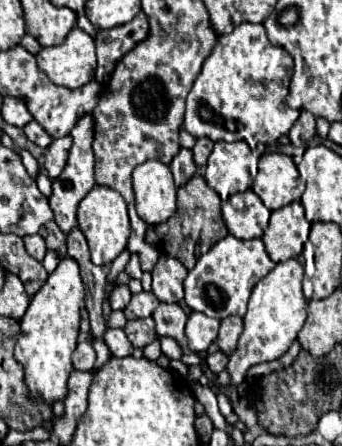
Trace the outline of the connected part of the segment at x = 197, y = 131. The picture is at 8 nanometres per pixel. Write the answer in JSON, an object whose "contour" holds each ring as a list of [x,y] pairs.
{"contour":[[[241,23],[231,33],[219,35],[215,49],[205,59],[203,69],[187,95],[187,111],[183,127],[195,139],[207,137],[211,141],[247,141],[251,149],[255,149],[257,143],[273,143],[281,135],[289,133],[289,129],[299,117],[299,111],[291,109],[285,103],[291,75],[293,75],[293,57],[283,47],[273,47],[269,43],[265,27],[253,23]]]}

